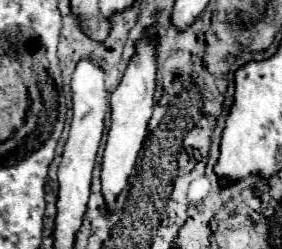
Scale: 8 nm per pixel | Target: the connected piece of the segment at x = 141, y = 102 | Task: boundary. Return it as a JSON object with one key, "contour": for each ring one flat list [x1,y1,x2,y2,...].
{"contour":[[149,38,137,42,137,56,129,62,125,76,117,90,111,94,111,128,107,134,107,144,103,152,101,164,101,192,105,198,105,206,113,208,117,202,117,194,127,186,129,174,135,166,139,150,143,148,143,140,147,136,147,122,153,112,153,92,155,92,155,48]]}

